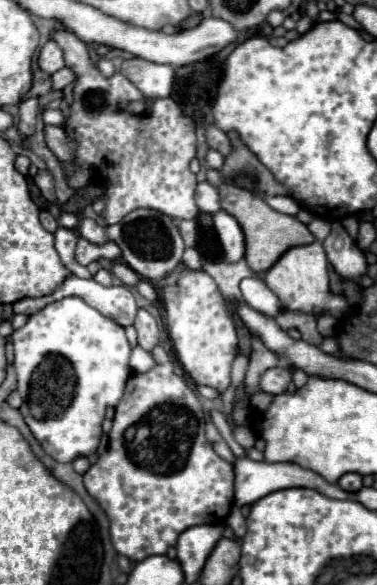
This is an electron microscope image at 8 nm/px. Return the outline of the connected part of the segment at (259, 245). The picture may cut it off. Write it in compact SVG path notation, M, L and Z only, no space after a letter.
M208 169L206 177L210 183L220 185L220 207L234 215L238 223L242 223L244 235L246 235L246 263L254 273L266 273L290 247L298 245L310 245L314 241L314 235L308 231L304 223L300 223L296 217L274 211L264 199L260 199L256 193L246 191L236 185L222 185L216 179L216 169Z

